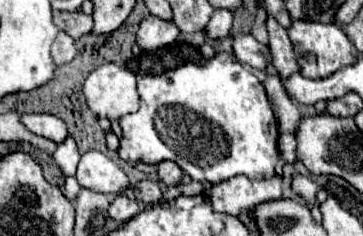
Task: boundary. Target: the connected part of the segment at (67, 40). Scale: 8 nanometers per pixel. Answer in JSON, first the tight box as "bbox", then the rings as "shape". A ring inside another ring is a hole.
{"bbox":[52,32,78,66],"shape":[[[60,32],[58,38],[52,44],[52,60],[54,60],[54,64],[56,66],[64,66],[64,64],[72,62],[76,52],[78,52],[76,50],[76,42],[68,34]]]}

